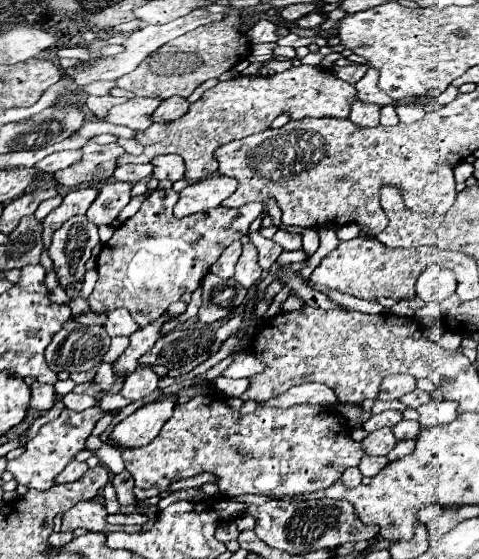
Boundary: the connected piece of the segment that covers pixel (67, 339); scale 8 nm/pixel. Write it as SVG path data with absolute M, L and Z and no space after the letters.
M67 320L51 338L45 360L53 372L85 372L97 366L109 350L111 338L103 326L83 326Z

